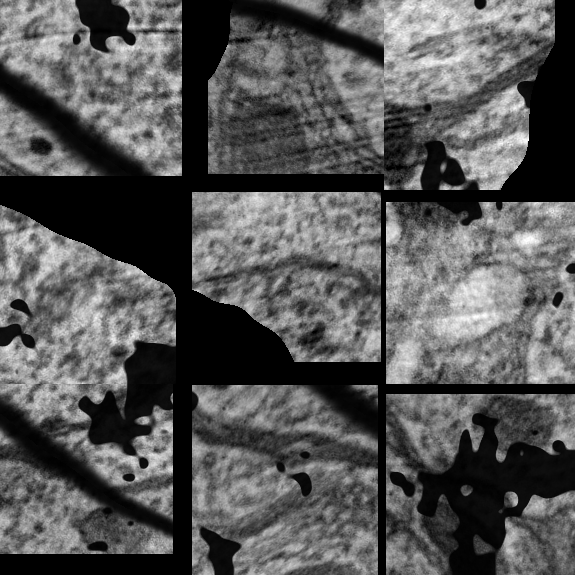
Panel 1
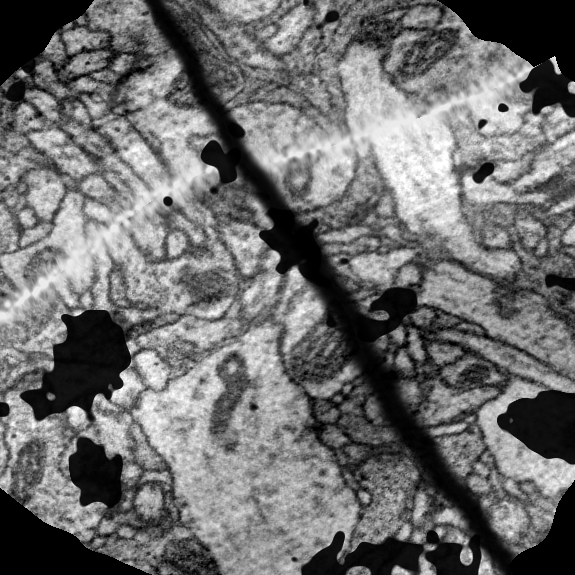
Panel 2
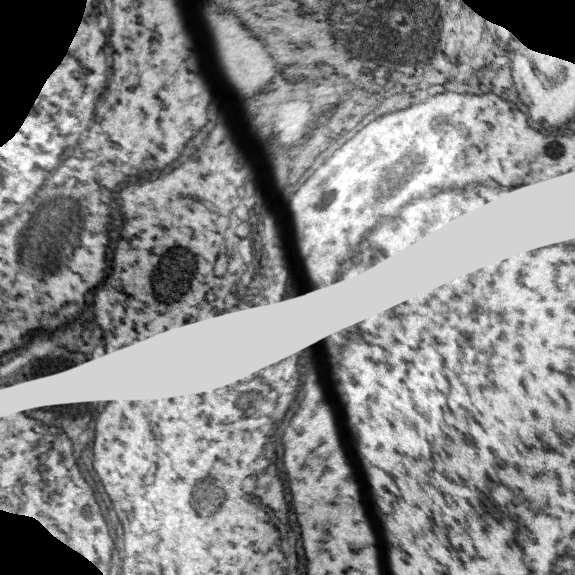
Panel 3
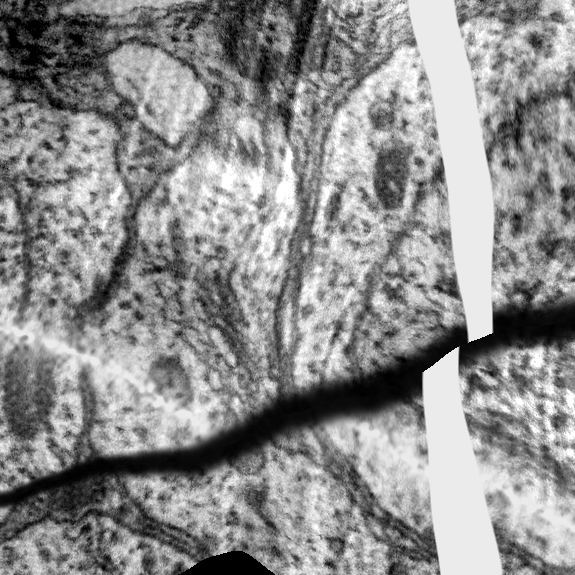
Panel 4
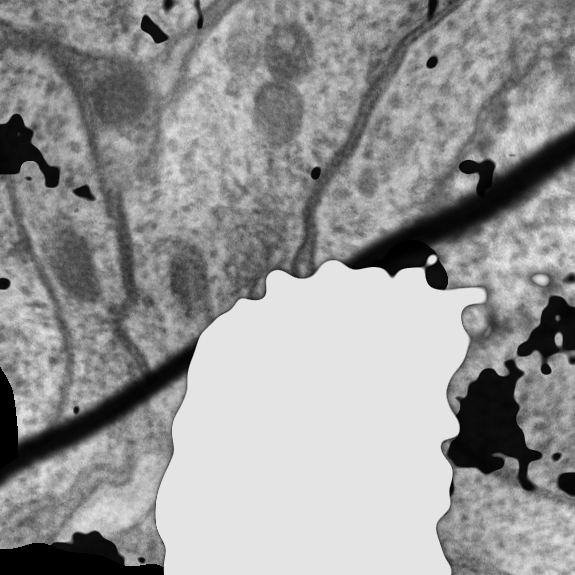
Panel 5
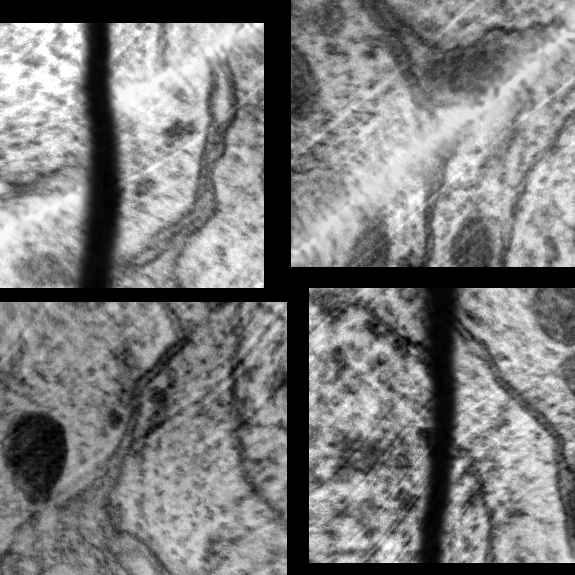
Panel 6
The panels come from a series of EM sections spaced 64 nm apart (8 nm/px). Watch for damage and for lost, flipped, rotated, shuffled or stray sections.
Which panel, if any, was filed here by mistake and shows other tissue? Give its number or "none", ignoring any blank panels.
2

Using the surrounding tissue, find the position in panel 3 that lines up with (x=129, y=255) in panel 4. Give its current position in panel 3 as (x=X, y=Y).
(x=199, y=138)

